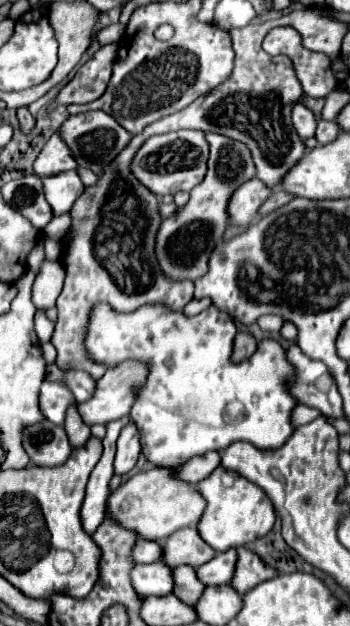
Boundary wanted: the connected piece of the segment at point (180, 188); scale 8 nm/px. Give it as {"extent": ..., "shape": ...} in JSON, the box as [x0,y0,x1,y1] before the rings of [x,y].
{"extent":[132,130,208,194],"shape":[[[176,130],[160,136],[150,136],[144,146],[136,152],[132,160],[134,176],[154,194],[176,194],[190,192],[206,176],[208,160],[208,142],[200,130]]]}

